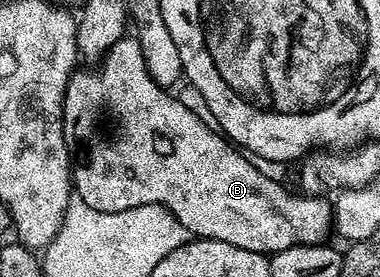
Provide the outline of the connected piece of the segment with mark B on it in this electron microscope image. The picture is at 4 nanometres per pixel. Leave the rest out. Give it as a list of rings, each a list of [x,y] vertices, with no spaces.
[[[124,38],[105,53],[98,61],[99,69],[94,72],[94,67],[83,66],[71,73],[65,96],[63,98],[63,137],[67,143],[67,151],[71,154],[71,182],[73,192],[78,199],[85,202],[93,210],[102,212],[120,212],[129,210],[133,206],[145,206],[146,204],[163,204],[179,219],[181,226],[185,226],[192,237],[205,240],[220,240],[229,242],[233,246],[241,246],[245,250],[253,250],[264,254],[274,254],[281,250],[289,250],[298,244],[321,244],[328,239],[327,235],[333,232],[333,208],[327,204],[322,195],[300,194],[298,191],[290,192],[278,184],[275,176],[261,174],[251,165],[250,159],[236,145],[232,144],[226,136],[218,131],[210,129],[189,106],[179,101],[178,95],[172,94],[168,89],[162,88],[149,74],[145,66],[145,58],[141,54],[141,46],[134,38]]]

